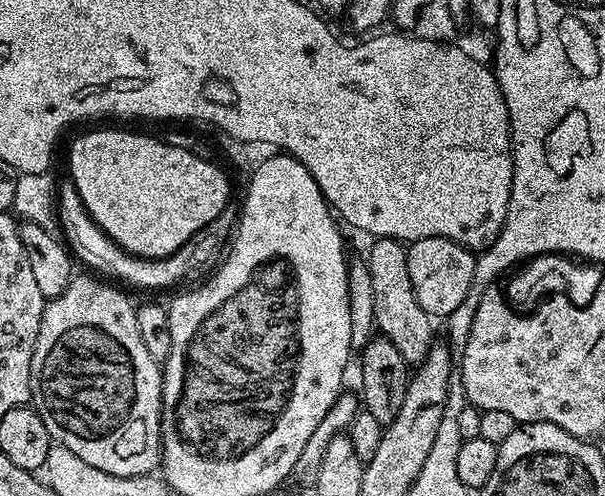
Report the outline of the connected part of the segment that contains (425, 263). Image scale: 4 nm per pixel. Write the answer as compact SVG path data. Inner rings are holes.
M424 238L407 247L406 257L412 278L412 290L416 290L416 302L424 306L431 318L445 318L464 302L468 286L472 286L475 253L448 238ZM439 316L439 317L438 317Z

